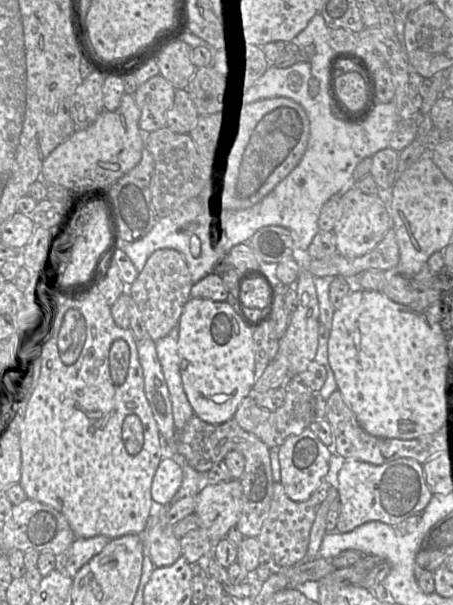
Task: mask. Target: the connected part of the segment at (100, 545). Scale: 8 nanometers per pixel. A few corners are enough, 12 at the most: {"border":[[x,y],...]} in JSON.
{"border":[[78,538],[60,556],[59,572],[73,578],[110,541]]}

